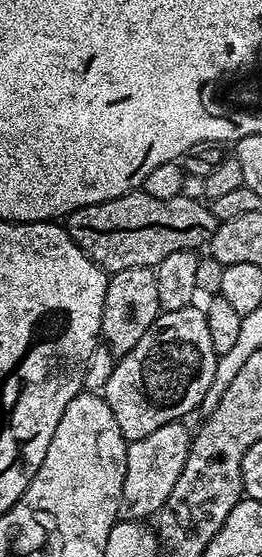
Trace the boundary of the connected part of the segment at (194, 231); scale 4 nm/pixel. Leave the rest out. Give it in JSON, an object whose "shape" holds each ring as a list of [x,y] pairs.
{"shape":[[[141,191],[125,193],[104,203],[80,207],[67,213],[64,218],[64,228],[76,247],[80,247],[80,251],[84,251],[84,255],[91,257],[107,274],[128,271],[128,267],[157,267],[176,251],[201,250],[201,245],[203,248],[209,242],[219,224],[218,218],[212,215],[209,204],[202,201],[193,201],[183,196],[176,199],[152,199],[152,195]]]}

